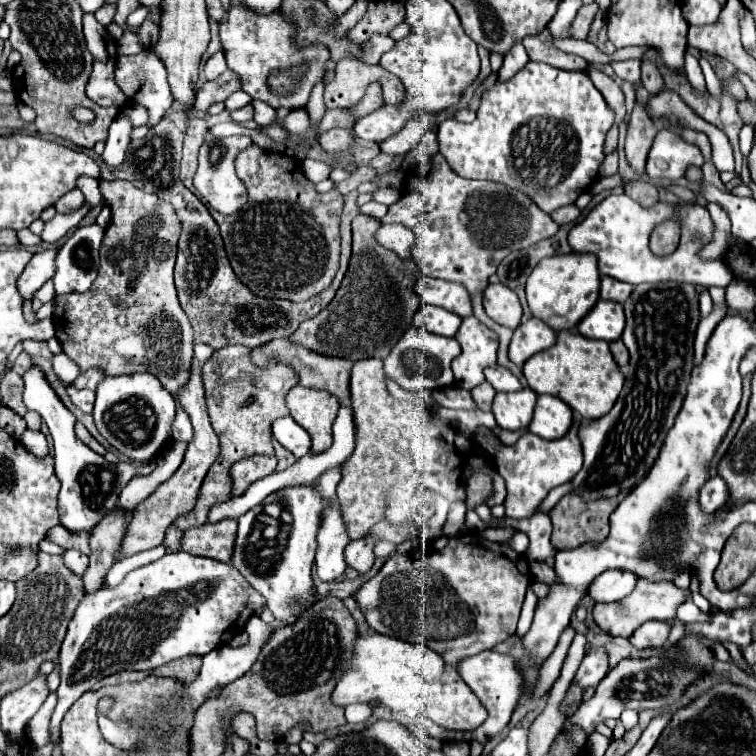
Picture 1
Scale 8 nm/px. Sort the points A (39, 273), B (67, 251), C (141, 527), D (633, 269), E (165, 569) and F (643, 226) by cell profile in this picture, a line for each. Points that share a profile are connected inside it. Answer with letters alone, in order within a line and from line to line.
A
B
C
D F
E

